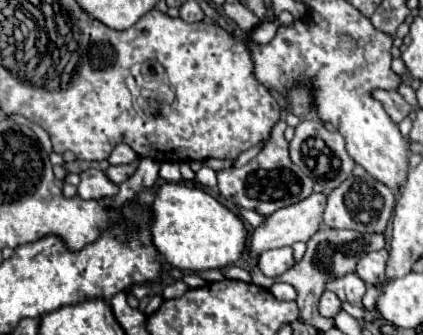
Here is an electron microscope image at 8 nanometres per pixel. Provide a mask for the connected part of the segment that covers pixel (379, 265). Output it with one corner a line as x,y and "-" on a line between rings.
386,250
368,252
356,264
356,274
370,286
376,284
376,282
384,282
386,280
386,272
384,272
386,270
386,260
388,260

